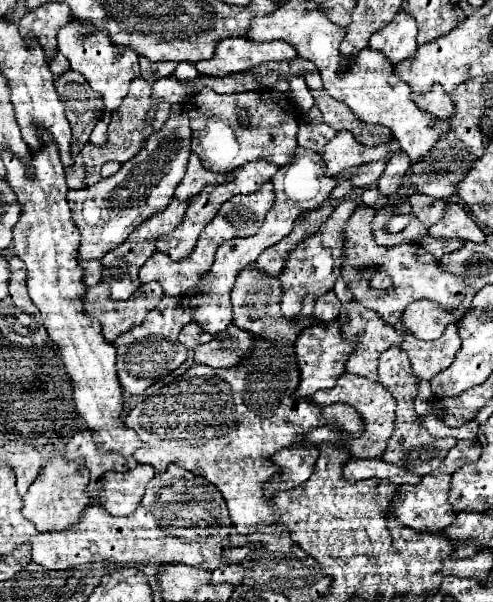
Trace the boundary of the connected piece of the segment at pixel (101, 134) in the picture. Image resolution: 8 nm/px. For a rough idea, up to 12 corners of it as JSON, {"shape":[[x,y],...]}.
{"shape":[[111,113],[99,121],[91,133],[93,145],[107,143],[107,127]]}

